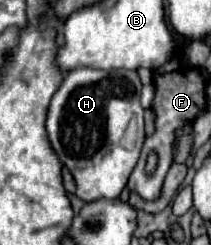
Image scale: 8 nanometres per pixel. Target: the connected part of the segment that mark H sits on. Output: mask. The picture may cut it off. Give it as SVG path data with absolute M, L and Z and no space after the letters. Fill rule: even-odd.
M79 67L67 73L61 87L53 95L47 111L47 133L55 153L75 177L79 199L83 201L117 199L123 187L127 185L127 179L139 159L139 151L145 139L143 107L139 105L139 95L141 95L141 81L135 71L127 69L101 71L87 67Z

